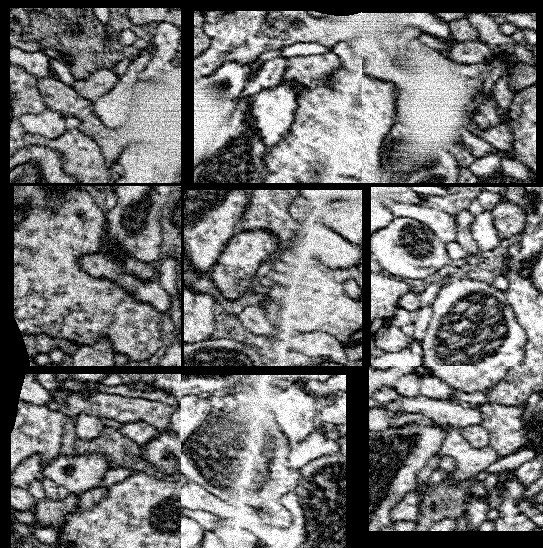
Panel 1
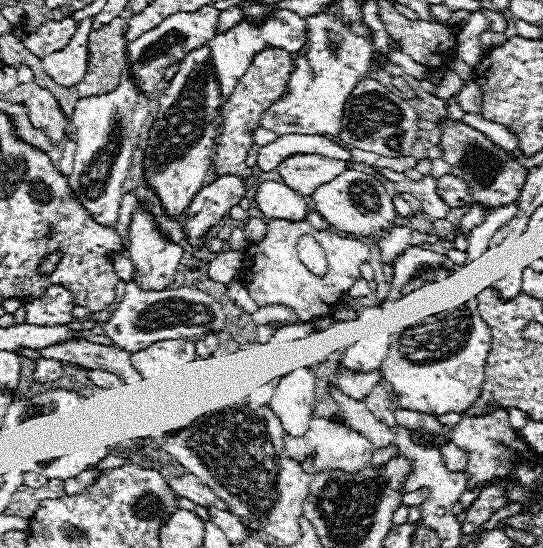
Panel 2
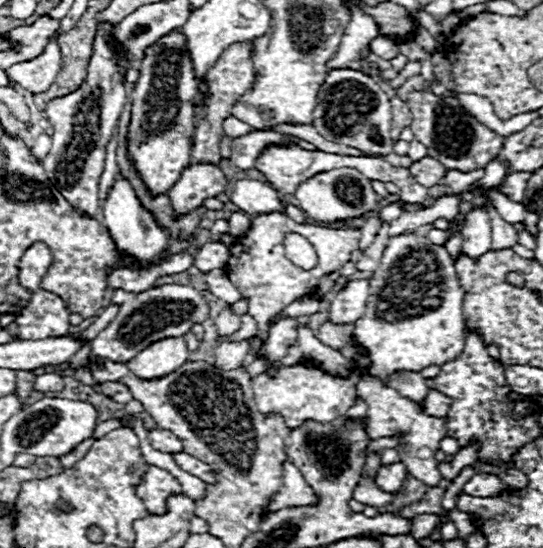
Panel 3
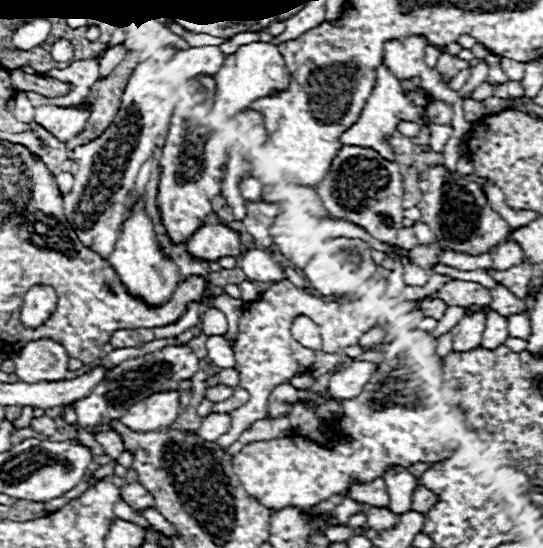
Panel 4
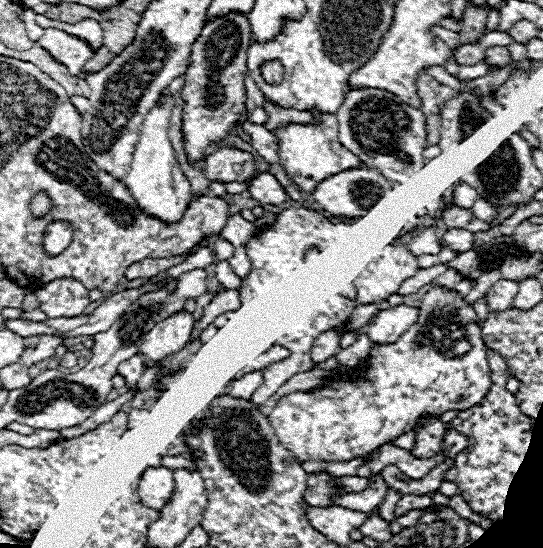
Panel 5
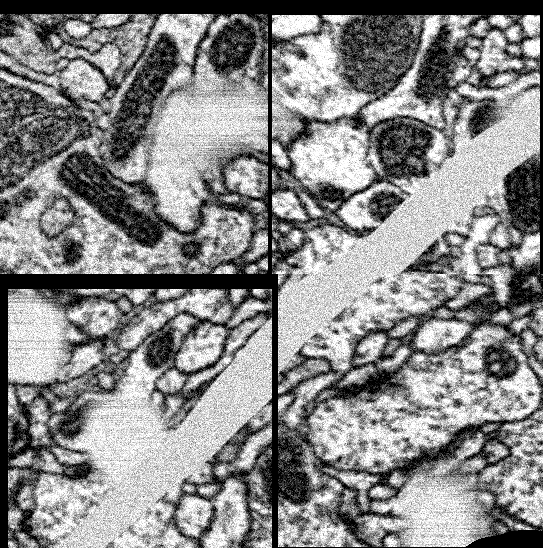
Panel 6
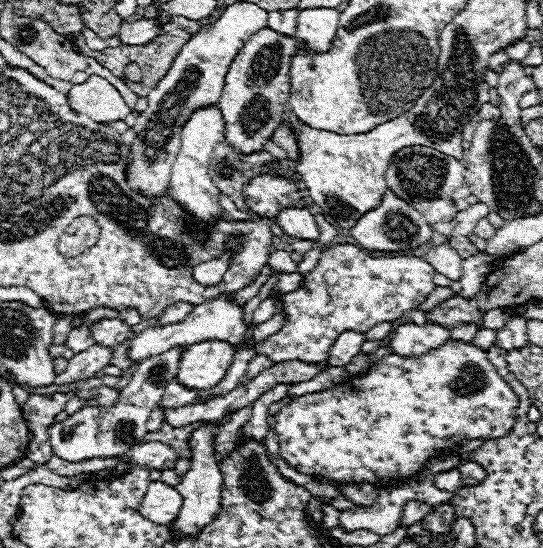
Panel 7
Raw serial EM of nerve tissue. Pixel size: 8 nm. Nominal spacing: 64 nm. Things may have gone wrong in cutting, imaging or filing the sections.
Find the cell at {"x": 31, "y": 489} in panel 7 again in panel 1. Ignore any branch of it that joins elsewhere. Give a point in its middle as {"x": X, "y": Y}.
{"x": 139, "y": 528}

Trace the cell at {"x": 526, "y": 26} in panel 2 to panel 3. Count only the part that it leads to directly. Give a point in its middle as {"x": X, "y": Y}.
{"x": 507, "y": 8}

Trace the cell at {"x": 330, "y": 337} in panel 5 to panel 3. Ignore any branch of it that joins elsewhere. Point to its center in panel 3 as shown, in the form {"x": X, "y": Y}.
{"x": 283, "y": 334}

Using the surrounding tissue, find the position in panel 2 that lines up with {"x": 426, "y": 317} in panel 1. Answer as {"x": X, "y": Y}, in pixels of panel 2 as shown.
{"x": 382, "y": 289}

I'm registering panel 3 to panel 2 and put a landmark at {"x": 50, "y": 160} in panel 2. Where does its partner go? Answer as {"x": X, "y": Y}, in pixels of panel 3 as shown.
{"x": 22, "y": 157}

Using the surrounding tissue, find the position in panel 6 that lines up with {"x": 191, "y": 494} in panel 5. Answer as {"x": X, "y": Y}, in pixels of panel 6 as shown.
{"x": 232, "y": 523}

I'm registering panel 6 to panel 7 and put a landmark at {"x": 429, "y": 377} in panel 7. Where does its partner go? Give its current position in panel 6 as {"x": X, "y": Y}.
{"x": 458, "y": 369}

